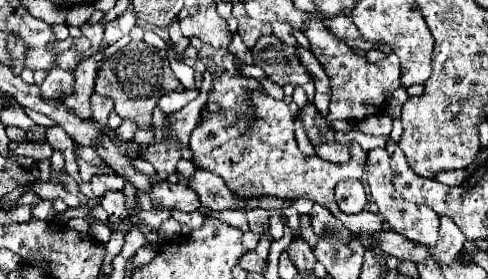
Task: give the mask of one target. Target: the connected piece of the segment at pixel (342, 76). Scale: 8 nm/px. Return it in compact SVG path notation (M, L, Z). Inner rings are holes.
M309 21L307 23L307 39L311 43L313 55L321 61L325 67L327 77L331 79L331 113L329 121L343 119L343 121L361 121L371 115L379 115L381 109L387 105L387 99L395 90L402 87L400 80L401 68L399 58L395 53L389 53L382 61L371 65L367 59L359 57L353 53L351 47L345 43L339 43L319 21ZM391 85L391 87L389 87Z

